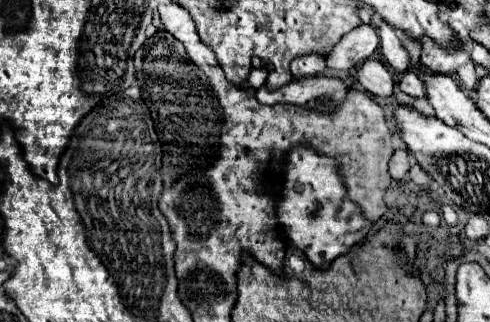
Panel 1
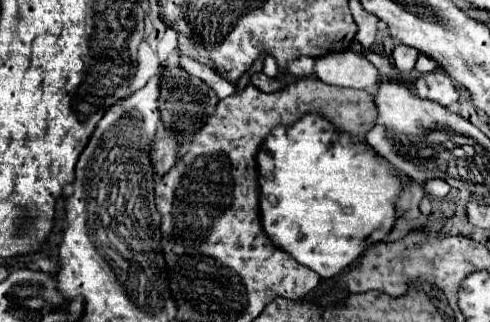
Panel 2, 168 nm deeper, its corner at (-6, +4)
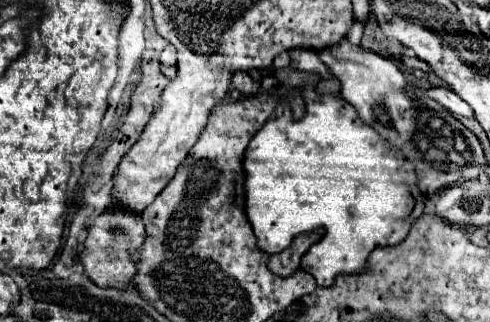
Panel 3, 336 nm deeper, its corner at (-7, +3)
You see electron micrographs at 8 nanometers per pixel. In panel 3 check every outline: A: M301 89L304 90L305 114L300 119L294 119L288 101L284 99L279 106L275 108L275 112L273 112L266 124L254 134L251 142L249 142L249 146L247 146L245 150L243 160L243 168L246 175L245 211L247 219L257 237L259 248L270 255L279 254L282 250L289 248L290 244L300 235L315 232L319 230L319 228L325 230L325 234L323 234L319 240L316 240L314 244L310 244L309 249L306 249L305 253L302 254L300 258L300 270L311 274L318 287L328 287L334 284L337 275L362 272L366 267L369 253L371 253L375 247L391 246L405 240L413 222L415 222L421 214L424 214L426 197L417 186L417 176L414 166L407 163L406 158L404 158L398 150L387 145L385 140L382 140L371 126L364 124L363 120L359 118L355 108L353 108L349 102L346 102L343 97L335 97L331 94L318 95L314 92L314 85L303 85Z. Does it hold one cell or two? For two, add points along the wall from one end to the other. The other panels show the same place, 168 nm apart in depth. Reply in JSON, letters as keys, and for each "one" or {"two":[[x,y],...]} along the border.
{"A":"one"}

